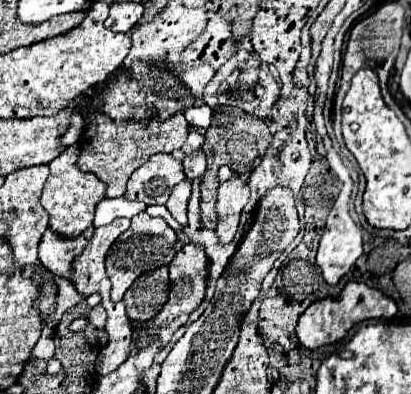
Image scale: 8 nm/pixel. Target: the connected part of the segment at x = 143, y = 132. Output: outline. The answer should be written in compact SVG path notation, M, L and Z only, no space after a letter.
M100 108L94 112L94 116L88 116L88 124L84 126L84 134L80 138L80 156L78 156L78 168L84 172L94 172L100 180L106 180L108 184L108 198L118 198L126 190L126 182L130 174L140 168L152 154L158 152L172 152L184 146L188 136L188 122L182 112L176 112L176 116L170 116L168 120L160 120L156 112L152 112L148 122L128 120L124 124L114 124L110 116L100 112Z

